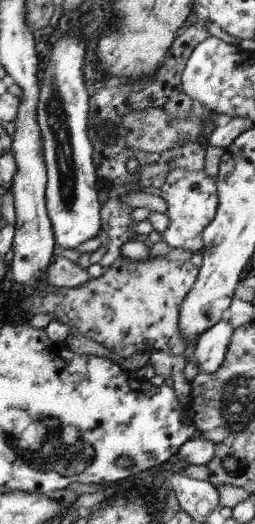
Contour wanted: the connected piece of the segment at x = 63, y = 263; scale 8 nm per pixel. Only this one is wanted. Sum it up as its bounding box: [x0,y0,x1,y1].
[46,255,91,288]

